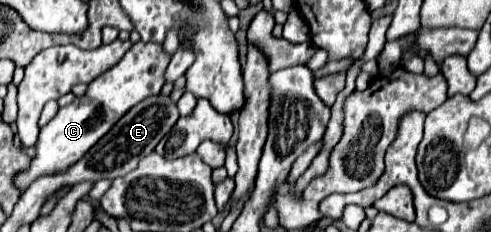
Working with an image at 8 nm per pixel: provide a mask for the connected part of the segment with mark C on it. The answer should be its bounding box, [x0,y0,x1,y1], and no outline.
[16,41,172,191]

